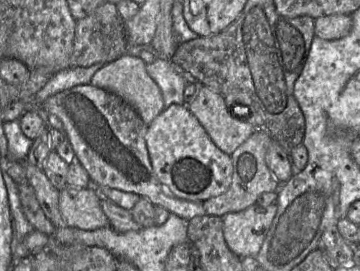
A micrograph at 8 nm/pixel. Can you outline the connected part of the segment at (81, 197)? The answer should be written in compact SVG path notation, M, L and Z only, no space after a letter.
M94 186L59 190L59 209L67 227L96 230L110 226Z

